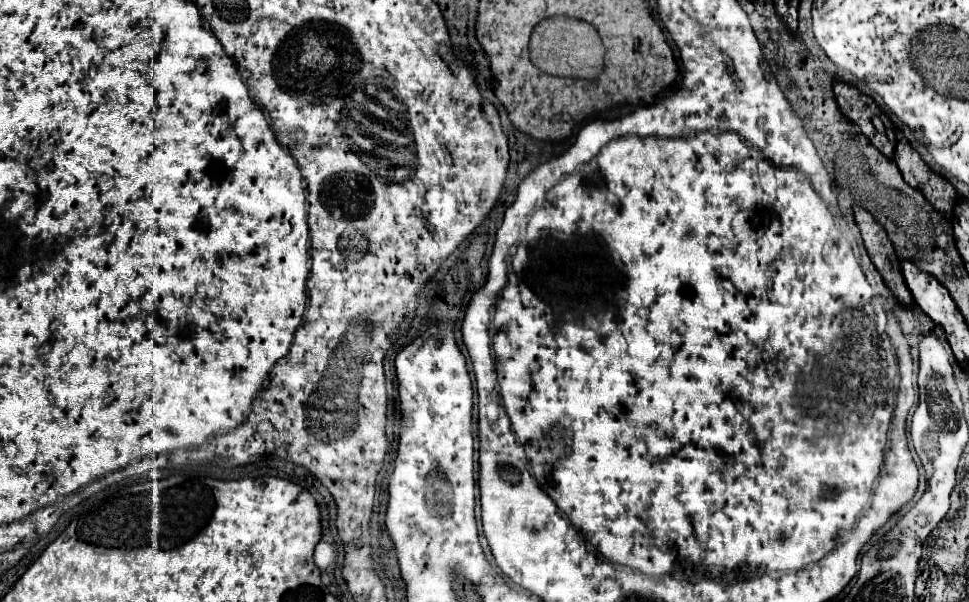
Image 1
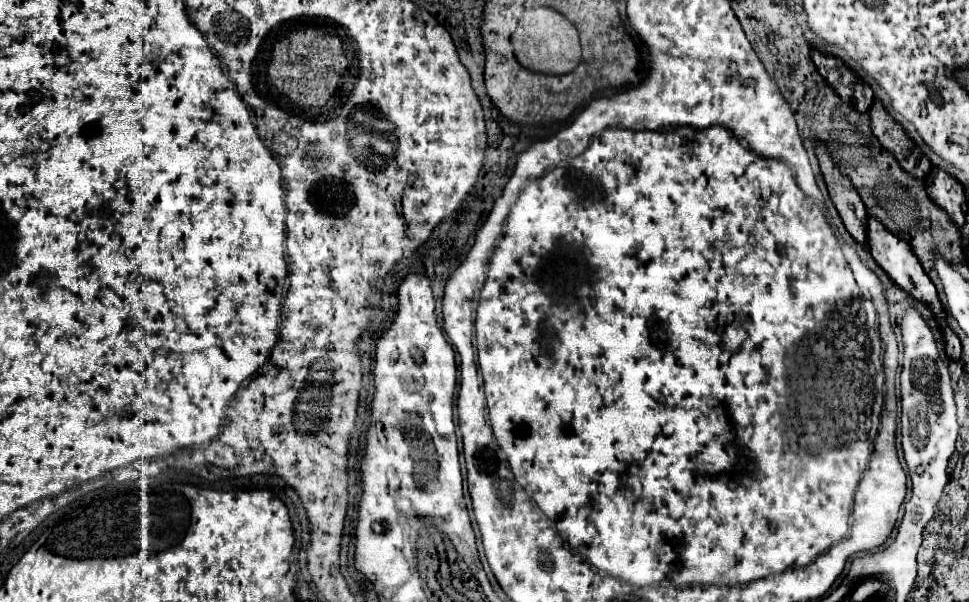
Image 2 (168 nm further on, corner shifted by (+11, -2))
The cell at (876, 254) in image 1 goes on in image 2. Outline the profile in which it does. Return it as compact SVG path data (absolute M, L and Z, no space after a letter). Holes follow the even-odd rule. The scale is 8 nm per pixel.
M816 147L816 155L820 159L820 169L828 185L828 193L848 229L848 233L864 247L868 247L868 213L864 203L860 201L860 195L852 189L852 183L838 171L834 169L828 153Z

